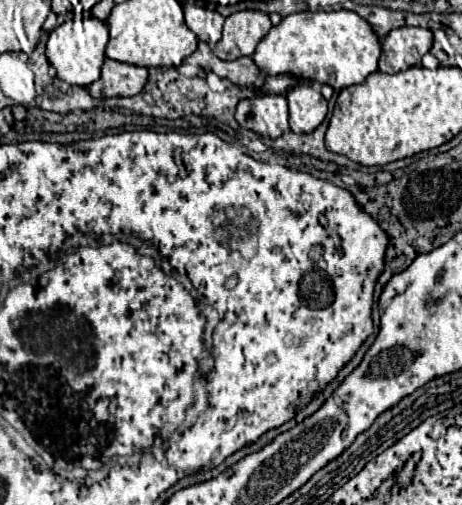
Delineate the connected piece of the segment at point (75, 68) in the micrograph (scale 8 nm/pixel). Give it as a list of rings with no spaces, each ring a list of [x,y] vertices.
[[[92,16],[84,19],[84,24],[78,25],[74,19],[64,21],[50,33],[50,39],[46,45],[46,57],[48,57],[50,65],[56,69],[56,75],[62,81],[66,81],[70,85],[80,85],[80,87],[88,87],[90,83],[94,83],[100,77],[100,67],[106,59],[104,49],[108,43],[106,23],[102,23]]]

